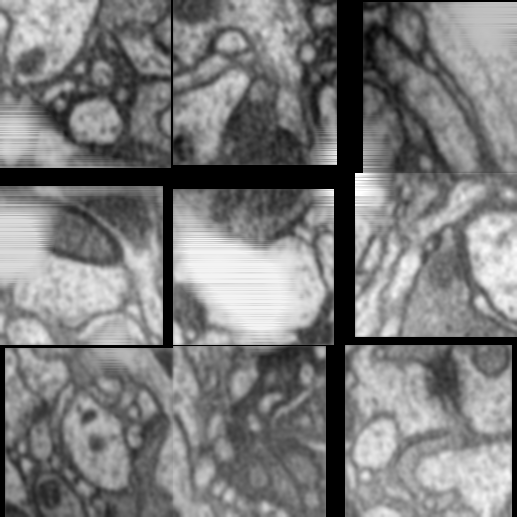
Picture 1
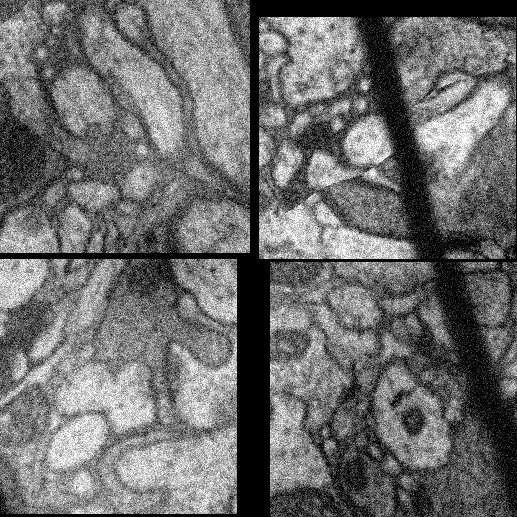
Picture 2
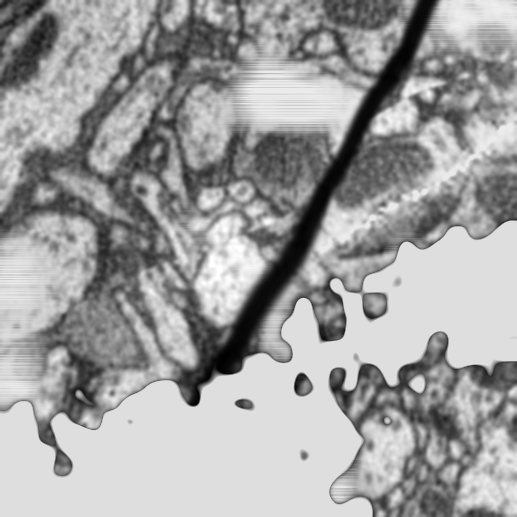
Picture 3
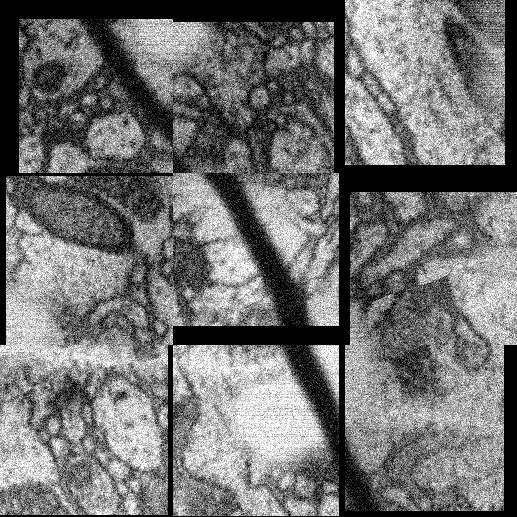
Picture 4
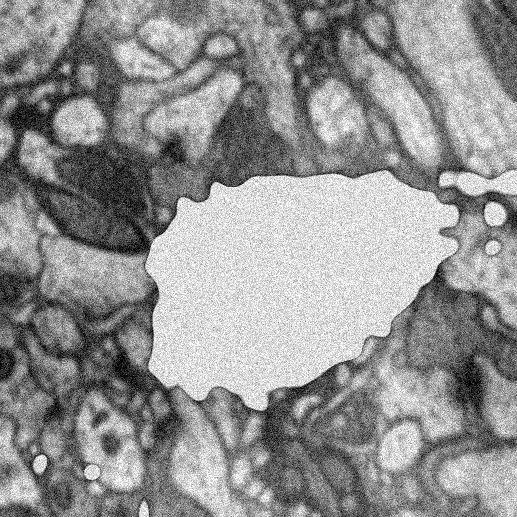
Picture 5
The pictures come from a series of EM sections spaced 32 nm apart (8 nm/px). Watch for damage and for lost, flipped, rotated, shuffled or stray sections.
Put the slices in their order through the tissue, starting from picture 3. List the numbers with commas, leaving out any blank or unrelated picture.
3, 4, 1, 5, 2

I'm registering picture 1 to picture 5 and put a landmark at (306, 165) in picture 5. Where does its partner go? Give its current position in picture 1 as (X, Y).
(315, 160)

